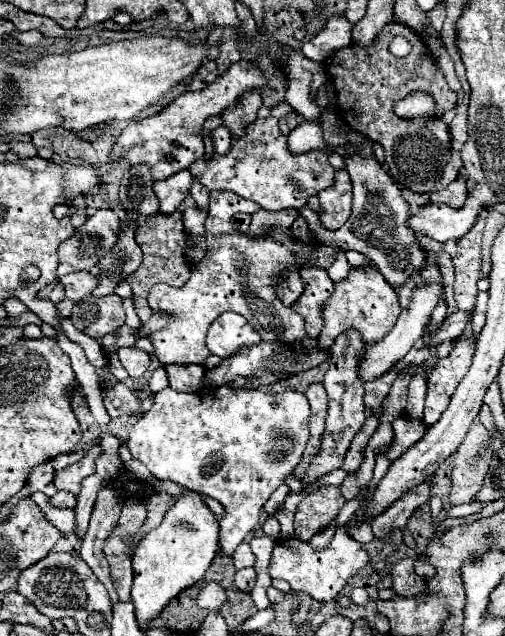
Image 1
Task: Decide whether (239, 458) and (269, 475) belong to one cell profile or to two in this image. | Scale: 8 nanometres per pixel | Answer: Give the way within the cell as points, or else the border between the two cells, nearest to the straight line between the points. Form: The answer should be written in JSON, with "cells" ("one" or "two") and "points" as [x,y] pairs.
{"cells":"one","points":[[255,464]]}

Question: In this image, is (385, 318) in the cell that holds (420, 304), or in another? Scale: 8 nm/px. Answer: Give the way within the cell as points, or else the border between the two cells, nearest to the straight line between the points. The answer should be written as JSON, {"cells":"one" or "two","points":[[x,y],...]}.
{"cells":"two","points":[[367,343],[379,342],[382,338],[385,338],[386,334],[389,334],[396,325],[401,309]]}

